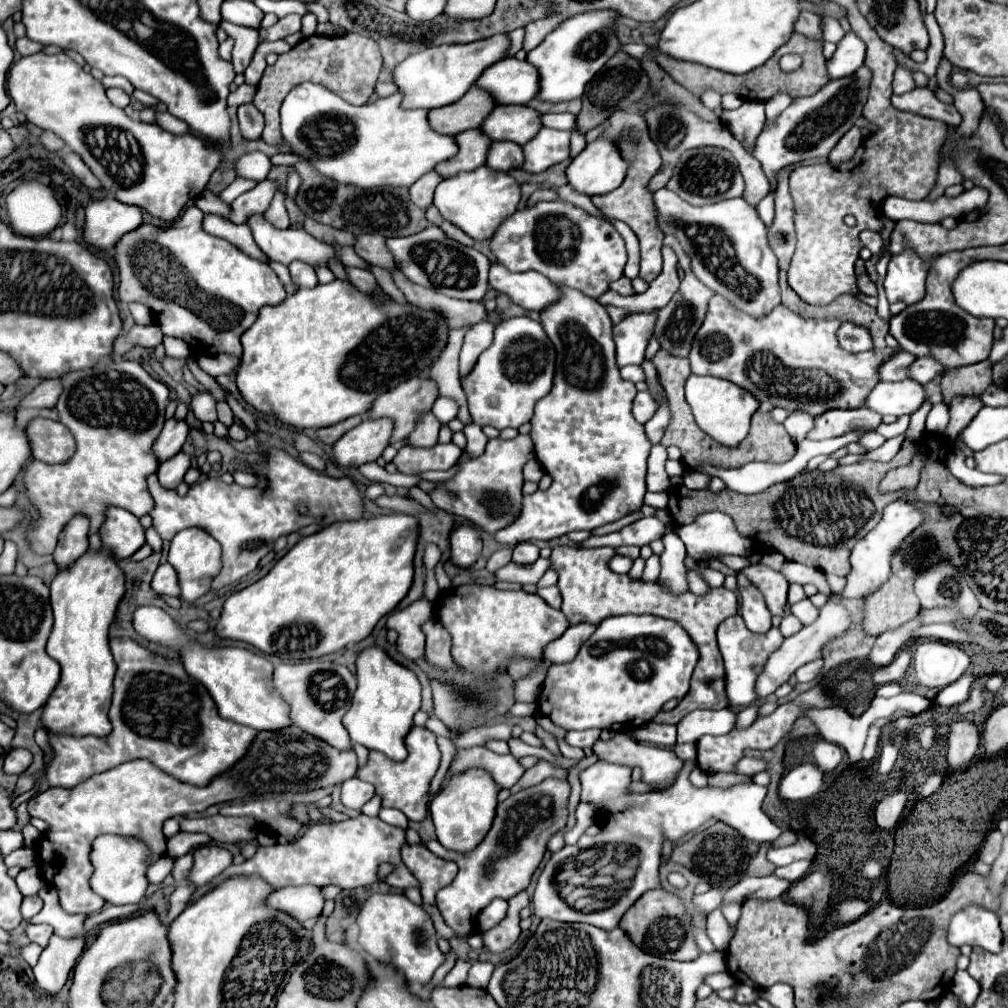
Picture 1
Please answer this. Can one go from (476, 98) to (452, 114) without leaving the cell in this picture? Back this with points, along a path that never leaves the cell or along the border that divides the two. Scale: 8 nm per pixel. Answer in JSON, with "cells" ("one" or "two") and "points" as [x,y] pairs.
{"cells":"one","points":[[465,112]]}

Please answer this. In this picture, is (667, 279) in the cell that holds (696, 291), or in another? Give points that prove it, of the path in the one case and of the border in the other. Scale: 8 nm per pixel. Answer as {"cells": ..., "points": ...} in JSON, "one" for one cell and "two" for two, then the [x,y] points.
{"cells":"two","points":[[656,310],[665,307],[669,303],[673,295],[679,290],[682,279]]}

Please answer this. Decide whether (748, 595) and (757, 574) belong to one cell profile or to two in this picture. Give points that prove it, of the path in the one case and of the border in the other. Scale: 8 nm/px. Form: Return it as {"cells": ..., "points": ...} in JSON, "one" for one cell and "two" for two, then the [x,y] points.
{"cells":"two","points":[[738,573],[744,575],[763,594],[766,606],[768,606],[769,611],[772,613],[772,616]]}

